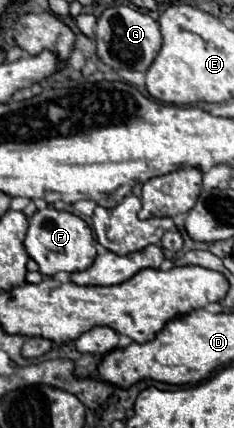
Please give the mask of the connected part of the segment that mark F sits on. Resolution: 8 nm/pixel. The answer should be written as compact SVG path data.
M53 206L35 212L28 219L29 227L25 248L27 253L37 264L39 272L45 276L53 276L57 272L79 272L93 264L95 260L95 238L91 228L71 212L59 212Z

